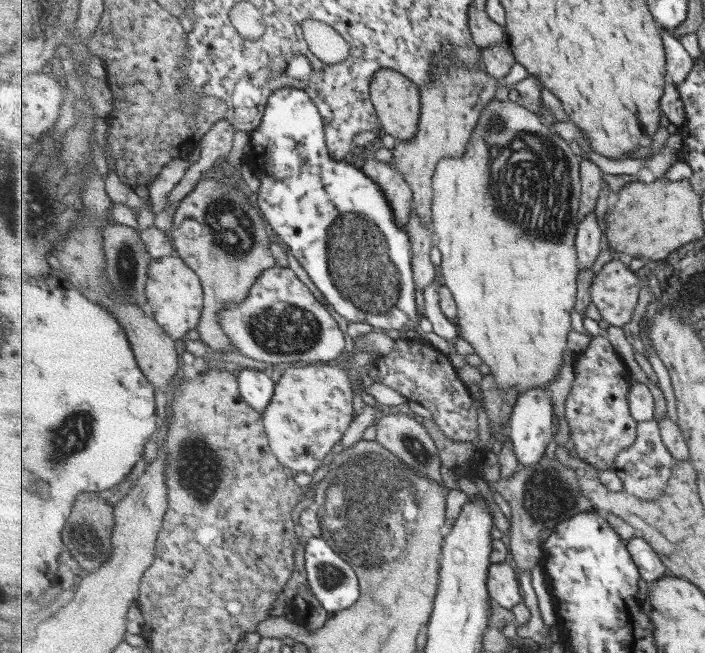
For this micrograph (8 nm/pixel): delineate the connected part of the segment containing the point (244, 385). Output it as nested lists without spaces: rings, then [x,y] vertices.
[[[244,368],[238,373],[238,381],[242,397],[263,414],[276,389],[276,382],[271,380],[269,372]]]

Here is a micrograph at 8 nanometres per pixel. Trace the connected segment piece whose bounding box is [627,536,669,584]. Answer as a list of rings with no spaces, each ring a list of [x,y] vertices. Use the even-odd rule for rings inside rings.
[[[638,536],[630,540],[627,545],[639,567],[642,578],[647,583],[651,584],[668,574],[668,567],[647,540]]]

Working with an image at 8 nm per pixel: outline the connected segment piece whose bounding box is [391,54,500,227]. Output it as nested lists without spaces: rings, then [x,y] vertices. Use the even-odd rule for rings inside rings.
[[[454,54],[437,55],[432,62],[440,68],[434,81],[421,88],[422,117],[418,133],[408,141],[396,141],[391,164],[403,173],[414,190],[415,210],[423,222],[431,227],[433,220],[434,176],[443,157],[466,154],[474,130],[487,104],[495,99],[500,80],[483,67],[466,67],[454,61]]]

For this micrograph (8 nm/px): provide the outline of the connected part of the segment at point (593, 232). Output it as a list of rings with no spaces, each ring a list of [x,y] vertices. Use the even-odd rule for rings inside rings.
[[[593,211],[579,224],[577,250],[580,270],[591,268],[597,260],[599,252],[605,244],[605,232],[597,222],[597,214]]]

